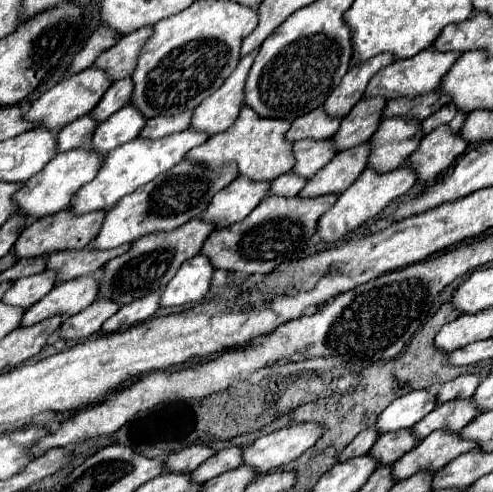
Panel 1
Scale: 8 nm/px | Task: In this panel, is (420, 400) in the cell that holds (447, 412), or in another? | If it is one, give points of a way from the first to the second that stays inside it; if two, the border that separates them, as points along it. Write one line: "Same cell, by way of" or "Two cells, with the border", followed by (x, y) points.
Two cells, with the border (413, 428), (421, 419), (424, 419), (431, 413), (438, 404)

